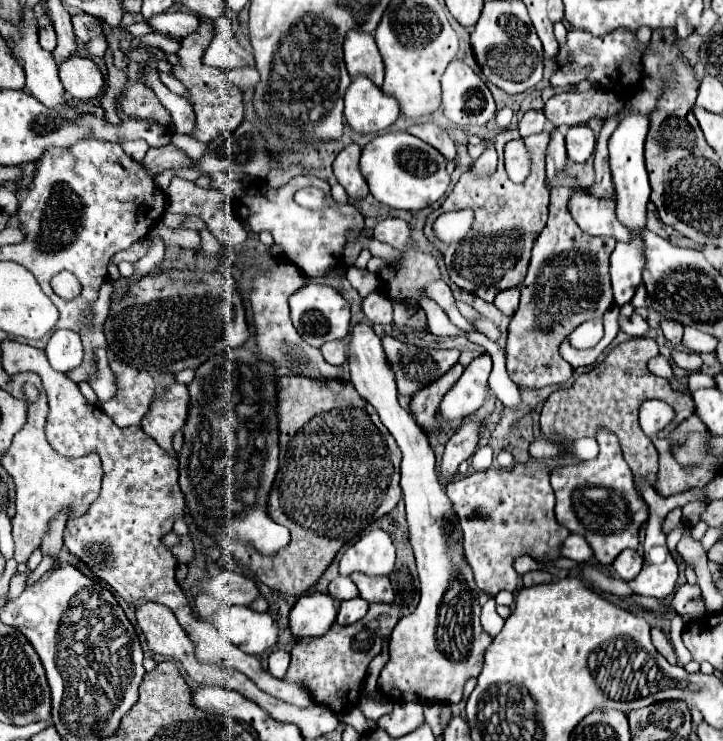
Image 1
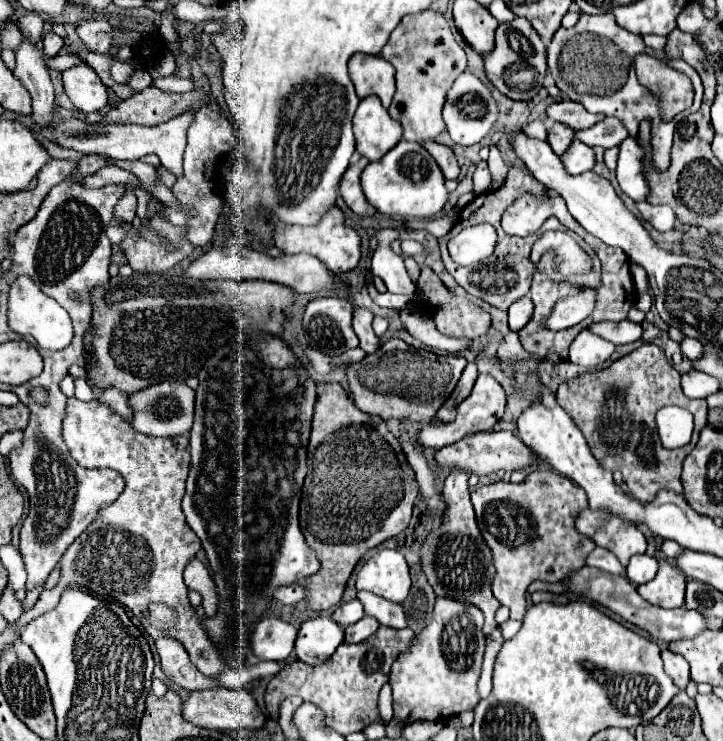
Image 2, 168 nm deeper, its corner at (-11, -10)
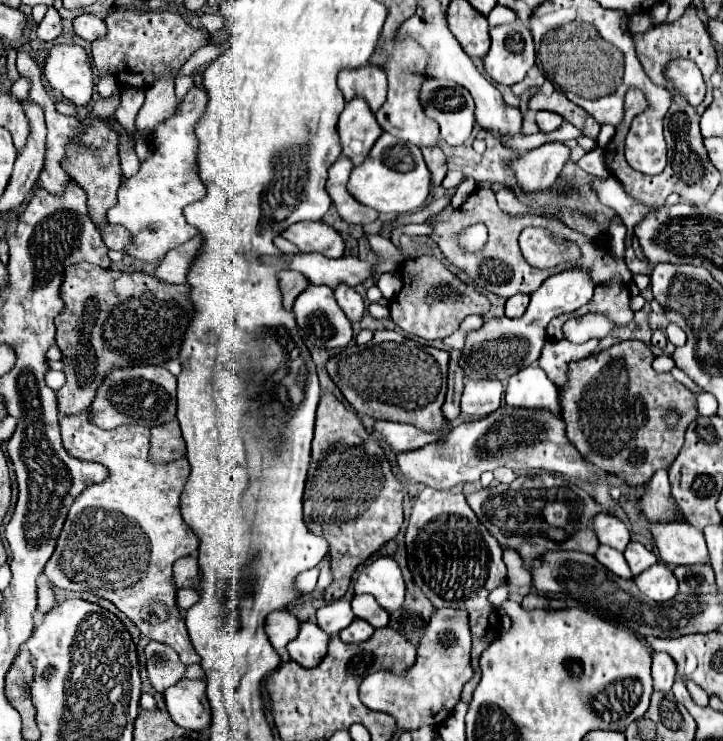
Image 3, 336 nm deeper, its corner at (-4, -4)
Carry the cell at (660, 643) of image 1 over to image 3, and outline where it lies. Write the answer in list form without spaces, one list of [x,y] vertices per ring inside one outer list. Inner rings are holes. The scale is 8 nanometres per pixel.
[[[653,653],[651,677],[653,677],[653,689],[657,689],[657,691],[671,689],[673,679],[675,679],[675,665],[667,653]]]

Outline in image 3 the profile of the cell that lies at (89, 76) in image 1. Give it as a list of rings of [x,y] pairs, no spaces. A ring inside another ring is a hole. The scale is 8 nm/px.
[[[53,45],[43,61],[43,75],[71,103],[89,103],[93,95],[93,73],[83,47]]]

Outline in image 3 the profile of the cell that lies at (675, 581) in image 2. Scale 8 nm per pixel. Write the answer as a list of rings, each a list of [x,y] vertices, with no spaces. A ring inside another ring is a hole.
[[[661,561],[633,577],[633,581],[639,587],[639,591],[653,601],[669,601],[677,593],[677,579],[671,567]]]

